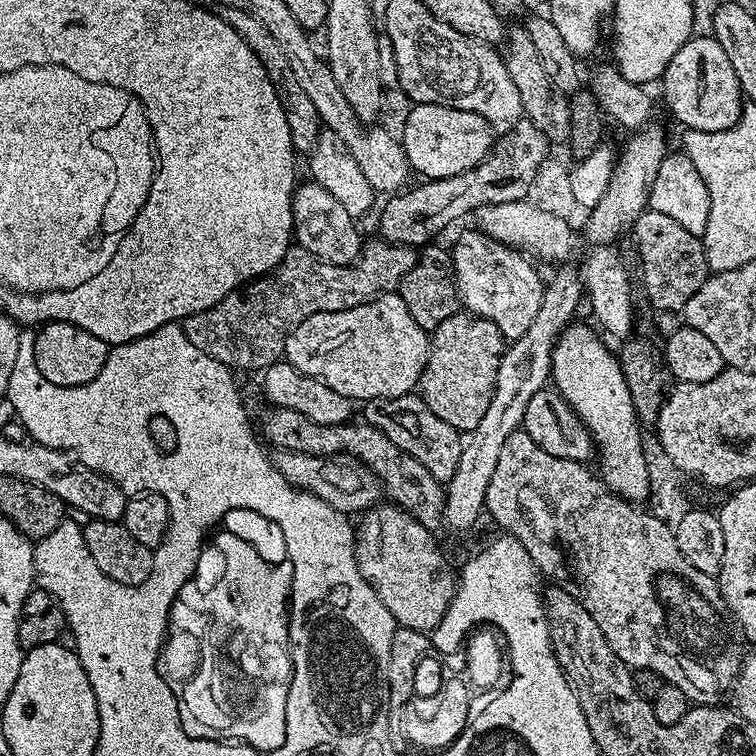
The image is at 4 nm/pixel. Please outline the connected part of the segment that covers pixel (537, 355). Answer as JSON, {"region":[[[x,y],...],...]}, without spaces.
{"region":[[[560,266],[556,277],[544,285],[542,306],[538,310],[534,322],[517,340],[505,347],[504,357],[498,366],[498,378],[494,398],[486,410],[482,422],[474,426],[472,433],[463,441],[464,449],[458,460],[458,470],[454,470],[454,478],[446,484],[446,520],[458,531],[464,532],[476,524],[476,519],[485,515],[484,499],[490,486],[490,478],[494,478],[494,466],[498,466],[498,458],[502,454],[502,446],[510,434],[521,431],[526,405],[530,398],[538,394],[550,380],[552,375],[552,351],[560,333],[573,323],[576,307],[582,304],[582,280],[572,266]]]}

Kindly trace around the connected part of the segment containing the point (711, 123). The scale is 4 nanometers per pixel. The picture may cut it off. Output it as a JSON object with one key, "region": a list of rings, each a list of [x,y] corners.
{"region":[[[701,36],[684,43],[678,54],[667,64],[664,75],[660,79],[660,86],[665,102],[681,123],[681,127],[707,132],[726,130],[736,125],[741,116],[744,105],[743,92],[724,49],[713,36]]]}

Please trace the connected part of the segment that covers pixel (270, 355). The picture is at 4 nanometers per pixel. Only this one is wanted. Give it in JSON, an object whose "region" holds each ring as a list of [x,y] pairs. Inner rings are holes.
{"region":[[[376,238],[373,244],[365,243],[363,245],[361,254],[354,263],[327,264],[304,248],[293,246],[289,248],[275,270],[226,294],[226,298],[222,298],[222,302],[210,306],[210,310],[190,314],[183,320],[182,327],[186,338],[190,338],[190,342],[194,342],[194,346],[198,346],[198,350],[202,350],[202,354],[210,354],[210,358],[222,362],[228,368],[263,370],[271,364],[281,363],[285,359],[286,338],[306,318],[319,312],[350,310],[354,306],[369,304],[371,300],[384,295],[385,292],[396,292],[402,278],[406,278],[406,274],[410,274],[410,266],[416,264],[417,255],[415,247],[389,244],[383,238]]]}

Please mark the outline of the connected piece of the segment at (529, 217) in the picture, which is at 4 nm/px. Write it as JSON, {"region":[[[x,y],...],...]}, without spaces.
{"region":[[[523,199],[518,202],[484,205],[476,212],[477,218],[480,218],[479,229],[492,240],[522,251],[535,259],[560,260],[556,262],[571,261],[568,259],[572,256],[576,236],[578,240],[577,229],[575,232],[562,217],[555,216],[552,211],[530,201]]]}

